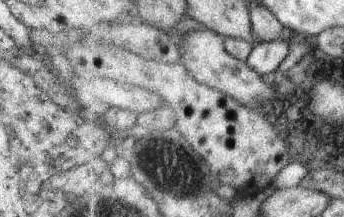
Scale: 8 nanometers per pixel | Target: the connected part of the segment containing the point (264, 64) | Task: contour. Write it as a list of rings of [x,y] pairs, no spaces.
[[[285,37],[254,45],[247,64],[261,77],[271,73],[277,74],[277,68],[289,54],[289,45]]]

